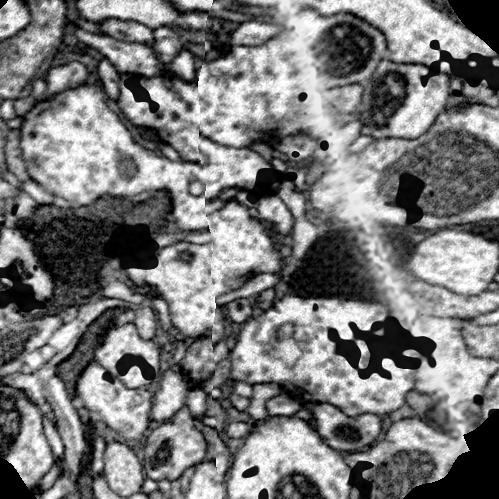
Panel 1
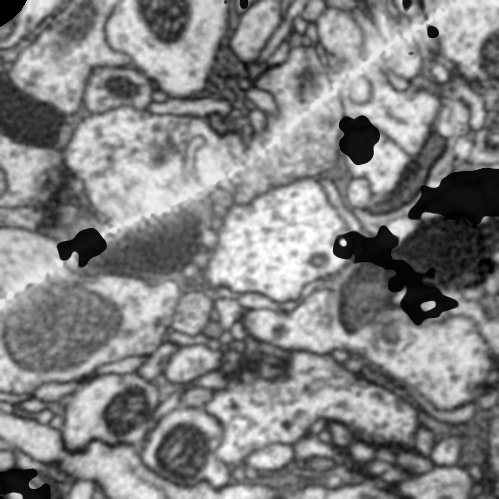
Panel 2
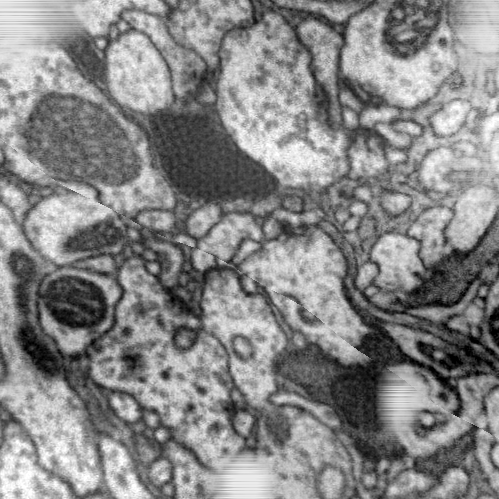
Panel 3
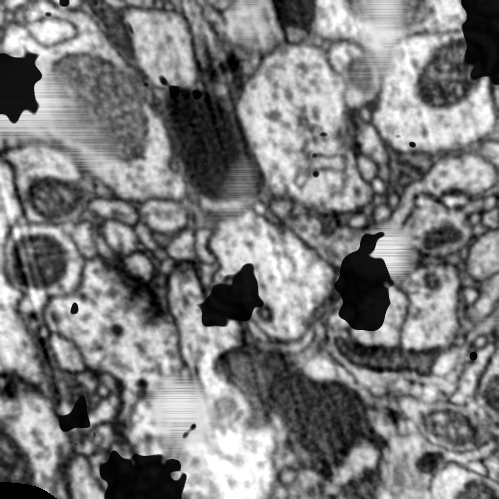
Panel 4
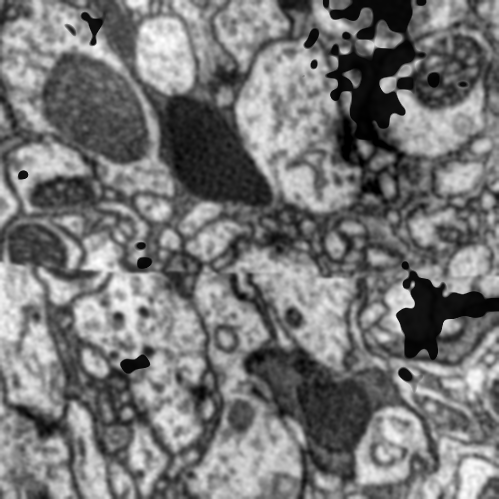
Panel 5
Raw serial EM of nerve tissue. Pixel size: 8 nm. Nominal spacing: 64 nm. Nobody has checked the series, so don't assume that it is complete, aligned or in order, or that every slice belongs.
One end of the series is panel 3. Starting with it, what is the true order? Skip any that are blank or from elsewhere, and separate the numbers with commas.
3, 5, 1, 4, 2

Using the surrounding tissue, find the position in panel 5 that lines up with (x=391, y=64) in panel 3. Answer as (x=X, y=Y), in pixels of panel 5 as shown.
(x=421, y=109)

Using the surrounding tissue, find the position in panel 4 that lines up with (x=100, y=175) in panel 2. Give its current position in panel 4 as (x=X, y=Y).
(x=266, y=88)

